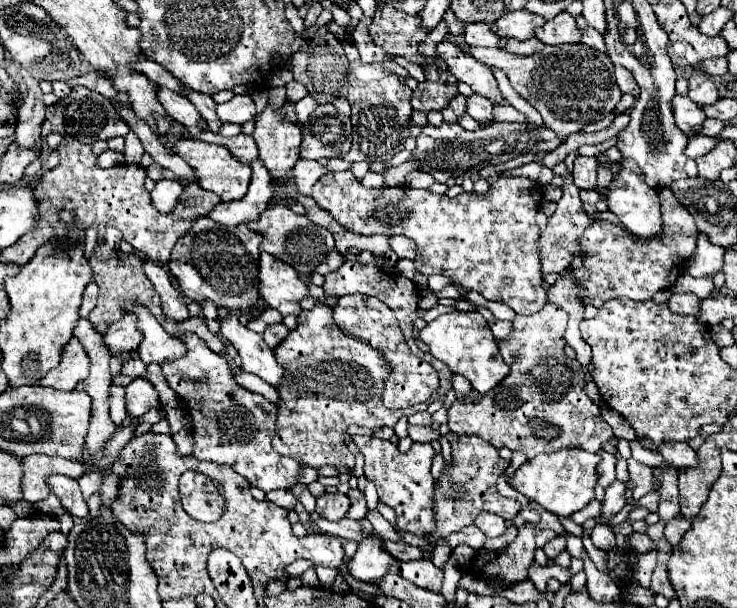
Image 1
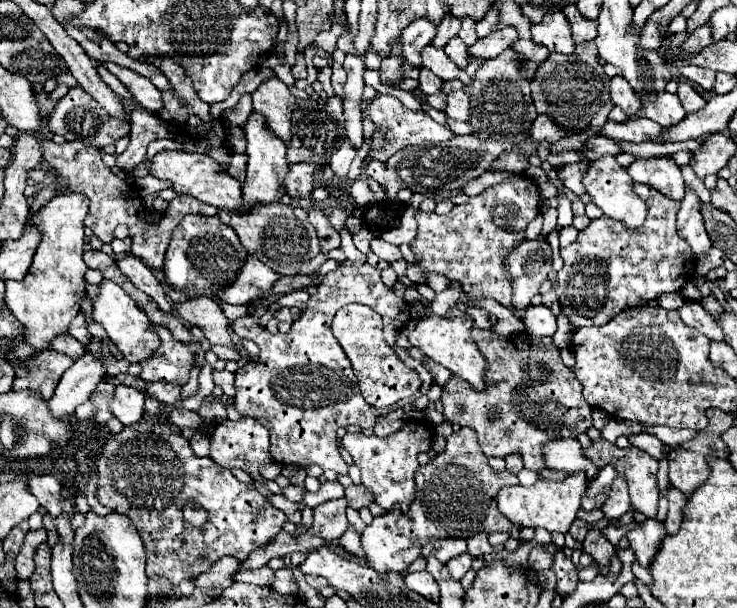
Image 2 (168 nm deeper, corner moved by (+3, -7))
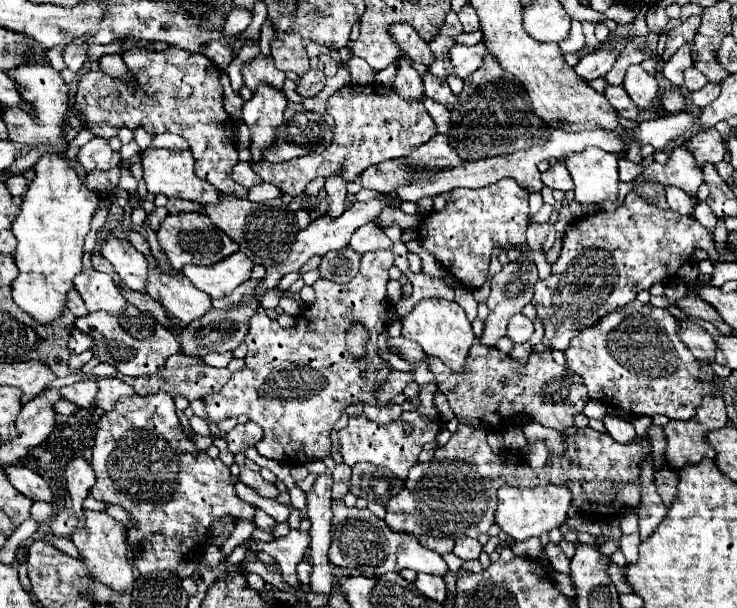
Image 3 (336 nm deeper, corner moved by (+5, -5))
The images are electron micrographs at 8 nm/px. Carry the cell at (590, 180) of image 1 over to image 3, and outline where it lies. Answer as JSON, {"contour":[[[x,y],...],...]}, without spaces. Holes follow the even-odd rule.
{"contour":[[[556,162],[554,166],[550,166],[544,174],[542,174],[542,182],[544,186],[552,188],[552,190],[562,190],[562,192],[568,192],[572,190],[572,176],[568,174],[564,162]]]}

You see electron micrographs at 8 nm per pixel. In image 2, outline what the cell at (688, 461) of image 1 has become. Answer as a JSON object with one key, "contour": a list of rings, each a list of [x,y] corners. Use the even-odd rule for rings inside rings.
{"contour":[[[632,434],[632,436],[628,436],[628,440],[630,440],[632,446],[648,452],[648,454],[654,456],[656,460],[662,458],[664,446],[662,446],[662,442],[660,442],[656,436],[652,436],[652,434]]]}

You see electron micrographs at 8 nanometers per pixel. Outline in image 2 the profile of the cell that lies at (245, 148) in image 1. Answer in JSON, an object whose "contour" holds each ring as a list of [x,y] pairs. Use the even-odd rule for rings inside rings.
{"contour":[[[232,154],[232,162],[228,166],[228,174],[238,182],[246,180],[246,154]]]}

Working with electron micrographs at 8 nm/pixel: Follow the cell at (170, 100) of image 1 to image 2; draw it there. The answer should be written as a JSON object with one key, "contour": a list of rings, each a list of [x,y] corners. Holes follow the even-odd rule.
{"contour":[[[108,62],[106,68],[130,90],[132,98],[136,102],[140,102],[146,110],[152,110],[152,112],[158,112],[162,108],[162,96],[160,96],[160,90],[144,76],[132,72],[130,68],[122,68],[114,62]]]}

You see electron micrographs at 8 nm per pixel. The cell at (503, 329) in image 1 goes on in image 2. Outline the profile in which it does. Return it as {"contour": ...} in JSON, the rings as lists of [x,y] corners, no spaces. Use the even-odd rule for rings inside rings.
{"contour":[[[468,306],[468,308],[466,308],[466,314],[470,314],[470,316],[472,316],[472,320],[474,320],[474,326],[476,326],[476,328],[482,328],[482,330],[492,328],[492,324],[490,324],[490,320],[488,320],[488,314],[486,314],[486,310],[476,308],[476,306]]]}

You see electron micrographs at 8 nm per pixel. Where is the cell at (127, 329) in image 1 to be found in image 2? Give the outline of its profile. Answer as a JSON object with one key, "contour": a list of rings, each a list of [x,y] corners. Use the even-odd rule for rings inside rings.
{"contour":[[[90,352],[76,360],[66,374],[60,378],[54,396],[48,400],[48,408],[54,418],[64,420],[70,418],[82,402],[90,398],[90,392],[96,388],[98,382],[102,382],[102,376],[106,374],[104,364],[96,360]]]}

